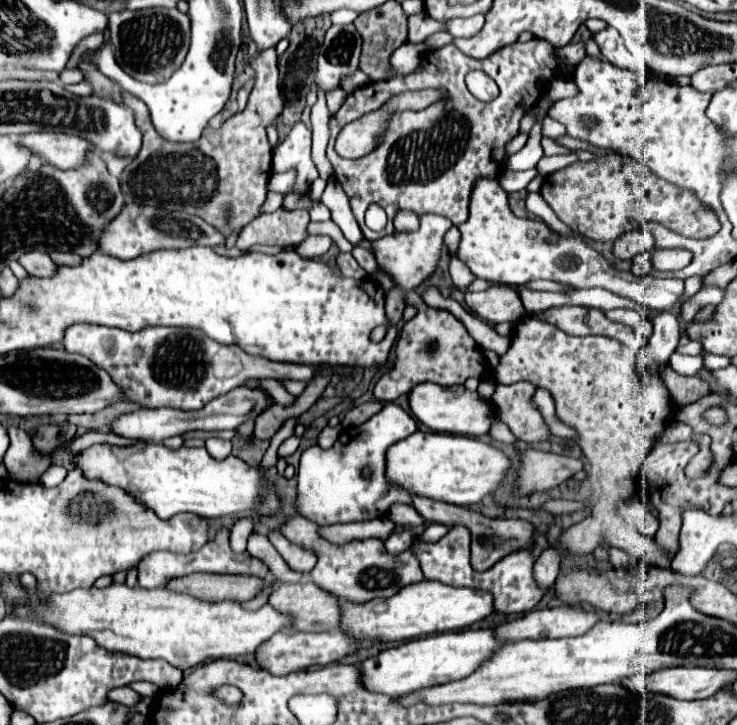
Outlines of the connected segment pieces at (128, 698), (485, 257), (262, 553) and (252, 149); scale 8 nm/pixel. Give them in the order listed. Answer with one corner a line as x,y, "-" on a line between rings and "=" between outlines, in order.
124,686
124,688
114,688
112,692
110,692
110,700
112,702
120,702
120,704
124,704
124,702
138,702
142,696
140,694
136,694
132,688
128,688
128,686
=
480,180
476,182
474,190
472,190
472,202
470,202
470,218
458,226
458,230
462,232
462,240
458,246
458,258
482,280
490,280
490,282
502,282
502,284
526,284
530,280
536,278
544,278
544,280
552,280
552,282
560,282
564,286
572,286
572,288
588,288
588,286
602,286
618,296
630,298
634,302
638,302
640,306
648,306
648,308
656,308
656,310
668,310
674,306
680,306
682,296
684,296
684,280
660,280
654,276
636,276
632,272
624,272
624,270
616,270
602,254
598,254
592,246
588,246
584,242
584,238
576,232
572,232
570,236
562,236
558,232
554,232
546,222
542,220
526,220
526,218
518,218
510,212
508,204
508,193
506,193
498,180
=
250,534
250,538
248,538
248,554
262,560
268,566
270,574
276,576
280,582
300,582
302,580
302,574
294,572
294,570
290,570
286,566
286,562
282,560
278,550
272,546
272,542
266,536
=
252,48
252,56
248,56
246,62
256,72
246,110
228,118
218,130
208,126
196,142
170,142
160,138
150,122
144,102
128,92
122,94
124,104
134,108
136,126
144,136
138,156
124,168
120,178
122,192
128,202
166,210
176,210
180,206
182,212
186,210
188,214
200,216
224,232
224,236
234,230
242,230
242,226
258,216
258,210
268,194
272,158
266,126
276,122
276,114
282,110
282,98
278,92
276,50

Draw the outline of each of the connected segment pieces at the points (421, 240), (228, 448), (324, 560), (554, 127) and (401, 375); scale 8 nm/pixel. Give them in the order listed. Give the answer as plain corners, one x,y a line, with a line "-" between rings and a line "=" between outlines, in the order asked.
422,214
420,216
420,228
416,232
394,232
390,236
384,236
384,238
370,242
378,266
396,284
396,288
390,290
386,296
386,310
388,310
388,318
392,318
392,324
398,324
402,318
402,312
406,308
406,294
414,292
424,280
428,280
434,274
438,260
440,260
440,254
442,254
444,234
450,228
452,228
452,222
446,216
=
210,438
210,440
206,440
206,450
210,452
212,458
222,460
222,458
228,458
232,454
232,442
220,440
220,438
=
292,518
286,526
282,526
282,534
294,544
312,548
318,552
318,562
312,568
312,580
324,588
332,590
332,594
340,594
340,598
348,598
350,602
364,604
374,598
390,598
404,586
426,580
420,572
420,562
412,548
402,554
390,554
380,538
366,540
350,540
346,544
332,544
330,540
320,536
320,526
308,518
=
546,116
542,120
542,136
546,138
560,138
560,136
566,136
566,126
550,116
=
408,294
408,304
414,304
418,308
418,314
404,324
398,344
396,344
396,364
390,372
386,372
378,384
374,386
374,396
380,402
394,402
396,398
408,394
412,386
418,386
422,382
434,382
440,386
456,386
464,384
470,376
484,378
490,372
488,362
482,356
482,348
476,346
476,342
470,338
468,330
460,320
456,320
448,310
436,310
424,304
420,294

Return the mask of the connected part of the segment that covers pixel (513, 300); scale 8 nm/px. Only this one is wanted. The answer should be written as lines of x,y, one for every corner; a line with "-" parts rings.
492,286
484,292
466,292
468,308
486,322
516,322
526,314
520,296
510,286

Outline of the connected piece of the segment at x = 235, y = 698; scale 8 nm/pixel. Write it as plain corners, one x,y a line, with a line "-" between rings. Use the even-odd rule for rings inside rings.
222,686
222,688
216,690
216,696
226,704
236,704
236,702
240,702
242,692
238,688
234,688
234,686

